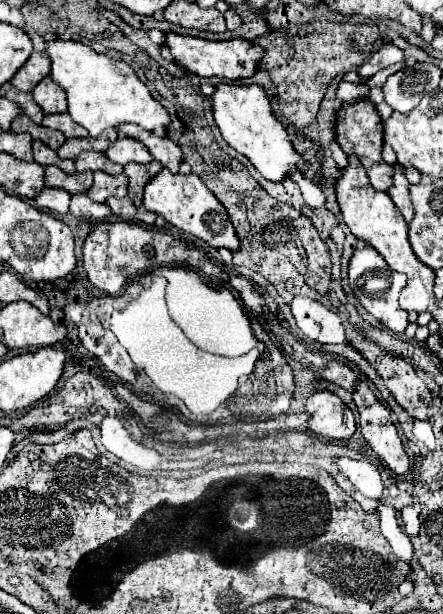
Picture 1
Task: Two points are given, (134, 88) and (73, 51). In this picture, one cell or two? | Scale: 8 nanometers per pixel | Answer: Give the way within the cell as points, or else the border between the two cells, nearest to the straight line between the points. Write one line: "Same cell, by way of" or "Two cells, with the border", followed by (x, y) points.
Same cell, by way of (128, 87)

